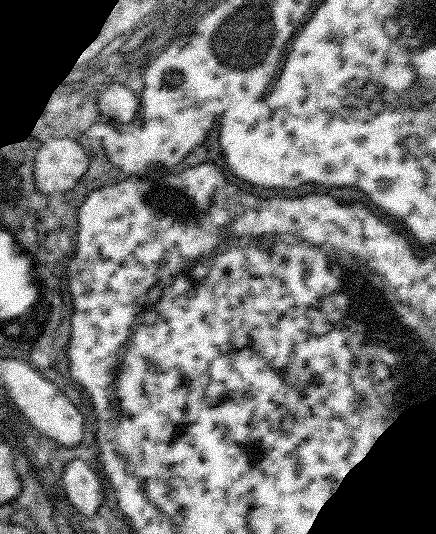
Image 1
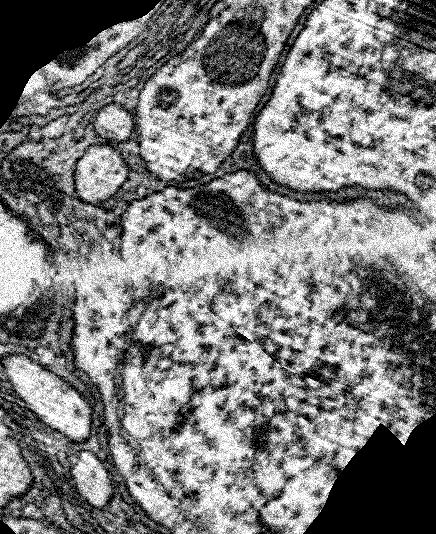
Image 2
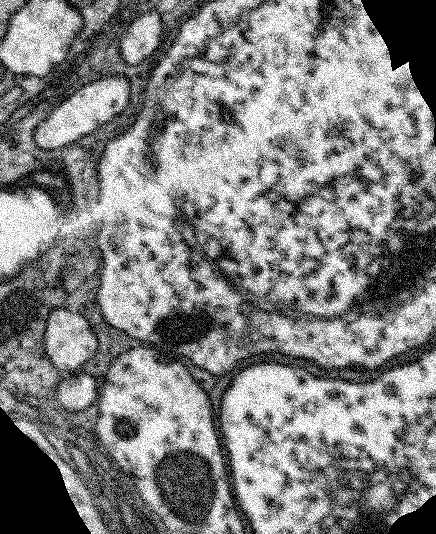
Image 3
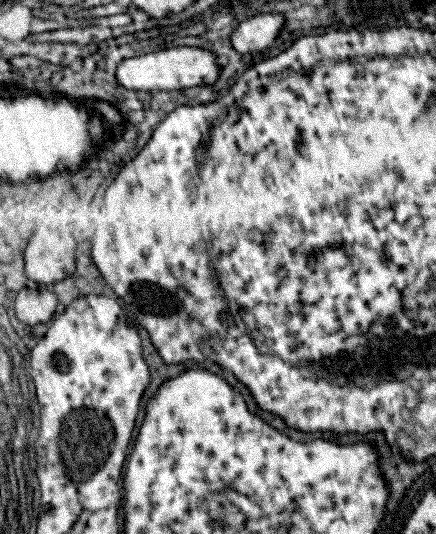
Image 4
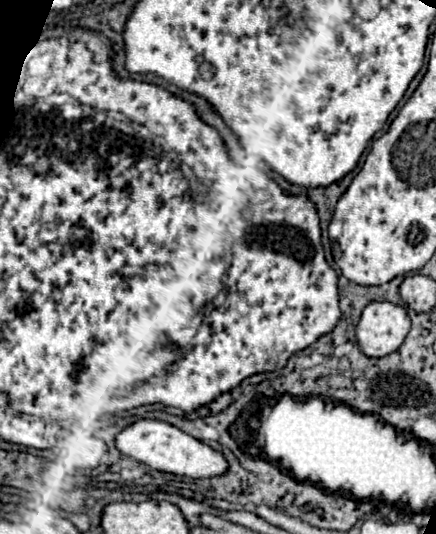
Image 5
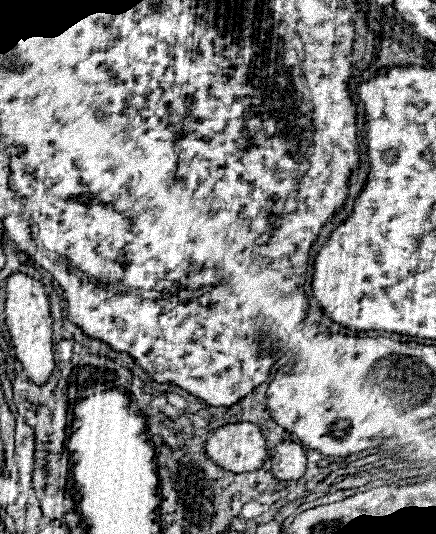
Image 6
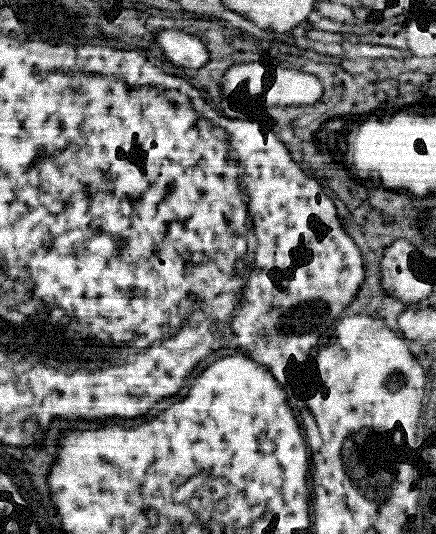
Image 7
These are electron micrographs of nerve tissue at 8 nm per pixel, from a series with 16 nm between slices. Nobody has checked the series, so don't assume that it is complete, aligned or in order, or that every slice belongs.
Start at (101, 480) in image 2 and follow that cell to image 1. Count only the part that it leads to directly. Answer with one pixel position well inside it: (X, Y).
(84, 492)

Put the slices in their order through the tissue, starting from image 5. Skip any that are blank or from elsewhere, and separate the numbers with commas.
5, 2, 6, 1, 3, 4, 7

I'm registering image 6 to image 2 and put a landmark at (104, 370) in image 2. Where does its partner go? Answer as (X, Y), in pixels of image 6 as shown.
(82, 290)

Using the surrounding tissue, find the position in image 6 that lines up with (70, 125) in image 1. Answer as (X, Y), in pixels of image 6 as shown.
(243, 488)

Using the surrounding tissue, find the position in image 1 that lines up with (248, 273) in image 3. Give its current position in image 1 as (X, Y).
(219, 268)

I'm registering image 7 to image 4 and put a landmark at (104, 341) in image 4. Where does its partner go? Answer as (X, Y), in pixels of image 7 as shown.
(351, 360)

